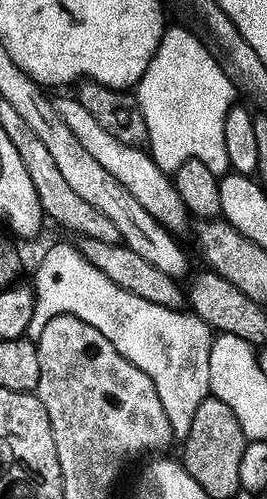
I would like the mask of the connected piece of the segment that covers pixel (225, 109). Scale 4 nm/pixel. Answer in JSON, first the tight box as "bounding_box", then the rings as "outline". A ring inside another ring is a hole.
{"bounding_box":[136,25,236,175],"outline":[[[174,25],[171,29],[169,26],[162,34],[156,55],[152,55],[136,86],[136,104],[148,127],[148,152],[154,162],[169,174],[173,174],[174,170],[188,159],[200,159],[200,163],[204,163],[208,171],[219,175],[230,169],[228,151],[224,151],[224,127],[227,115],[235,108],[236,92],[223,62],[219,58],[217,61],[210,54],[211,46],[207,45],[192,30],[185,29],[182,25]]]}

